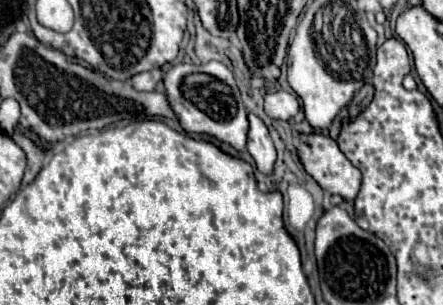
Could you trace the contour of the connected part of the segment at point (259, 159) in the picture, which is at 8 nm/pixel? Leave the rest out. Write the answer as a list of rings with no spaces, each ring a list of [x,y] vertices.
[[[249,114],[249,124],[251,124],[251,128],[249,128],[249,138],[247,138],[247,150],[253,156],[259,172],[273,174],[277,150],[273,146],[269,130],[265,128],[265,124],[255,114]]]

